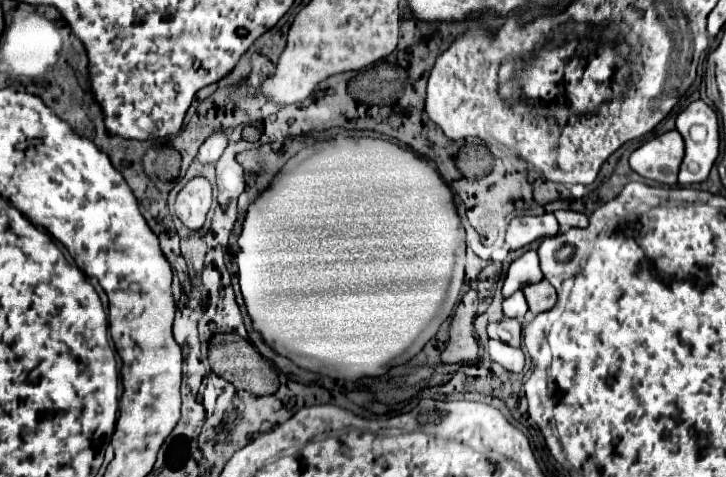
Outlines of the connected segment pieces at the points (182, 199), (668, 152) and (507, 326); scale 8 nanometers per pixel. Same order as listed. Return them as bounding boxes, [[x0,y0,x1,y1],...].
[[174,177,212,231],[630,129,684,185],[488,319,522,347]]

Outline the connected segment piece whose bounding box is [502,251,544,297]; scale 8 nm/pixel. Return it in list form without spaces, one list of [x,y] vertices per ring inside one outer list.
[[[526,251],[520,259],[516,259],[510,265],[510,271],[506,275],[502,293],[504,293],[504,297],[510,297],[514,291],[524,289],[526,285],[538,283],[542,279],[544,279],[544,275],[542,275],[540,265],[538,265],[538,253],[536,251]]]

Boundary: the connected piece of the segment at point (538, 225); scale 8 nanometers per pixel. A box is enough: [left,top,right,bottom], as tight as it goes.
[506,213,558,249]

